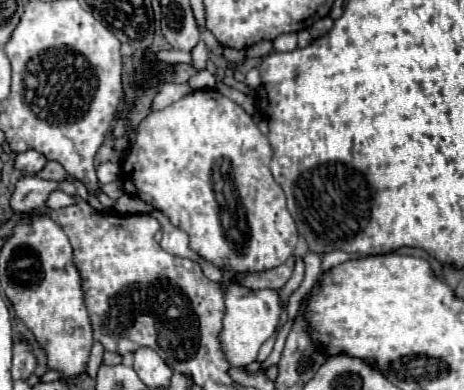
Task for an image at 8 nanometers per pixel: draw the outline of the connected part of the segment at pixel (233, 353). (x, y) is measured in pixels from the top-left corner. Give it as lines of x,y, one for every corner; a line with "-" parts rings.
242,284
226,286
226,314
220,334
222,350
232,366
248,366
256,360
260,346
276,332
282,316
282,300
276,290
250,290

